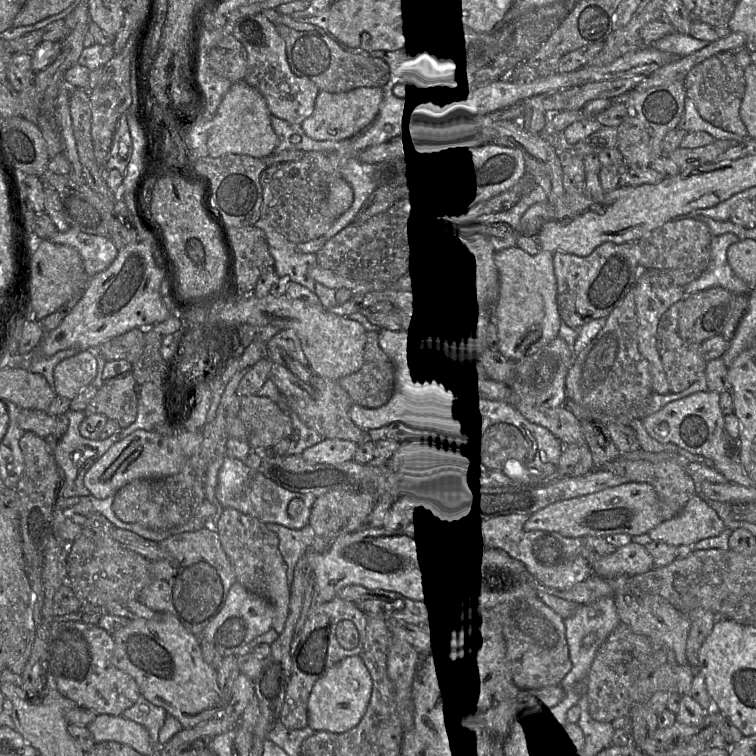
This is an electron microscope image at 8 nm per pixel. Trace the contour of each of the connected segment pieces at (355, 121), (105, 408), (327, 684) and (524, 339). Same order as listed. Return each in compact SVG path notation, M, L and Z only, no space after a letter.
M360 87L344 93L319 91L314 111L300 125L303 132L316 141L343 141L366 130L375 120L383 101L381 87Z
M131 372L105 381L87 404L84 414L86 417L103 414L116 421L120 428L127 428L137 416L139 386Z
M350 656L332 666L315 684L308 700L308 727L313 731L344 733L359 724L372 691L370 674L360 656Z
M518 246L500 248L500 303L495 319L503 326L502 348L515 361L535 354L559 336L562 319L557 304L554 253L532 255Z

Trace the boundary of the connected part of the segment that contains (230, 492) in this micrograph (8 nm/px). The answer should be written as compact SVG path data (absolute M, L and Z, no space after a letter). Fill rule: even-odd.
M226 455L217 476L216 497L223 508L235 508L265 524L280 524L289 529L301 529L309 524L316 499L313 494L287 490L244 462Z

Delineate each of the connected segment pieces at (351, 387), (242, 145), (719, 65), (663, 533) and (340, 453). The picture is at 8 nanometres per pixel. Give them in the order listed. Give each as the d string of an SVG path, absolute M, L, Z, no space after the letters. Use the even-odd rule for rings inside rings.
M366 332L361 368L337 380L352 403L366 408L386 404L394 389L393 368L378 344L379 332Z
M244 80L232 83L223 97L216 114L210 120L207 148L210 157L228 154L246 155L265 159L273 154L278 137L270 120L271 113L264 97Z
M734 51L716 54L695 65L685 79L687 97L691 98L703 119L728 132L747 137L748 132L740 116L745 93L744 69L735 61Z
M698 494L693 495L683 509L673 518L662 521L648 534L653 541L661 541L673 546L694 545L696 542L719 535L726 528L717 512Z
M323 439L301 453L309 464L340 464L353 459L357 443L342 439Z

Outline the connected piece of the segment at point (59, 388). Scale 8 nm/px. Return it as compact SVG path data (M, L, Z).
M95 350L78 354L58 363L54 369L54 391L57 396L74 399L97 375Z

